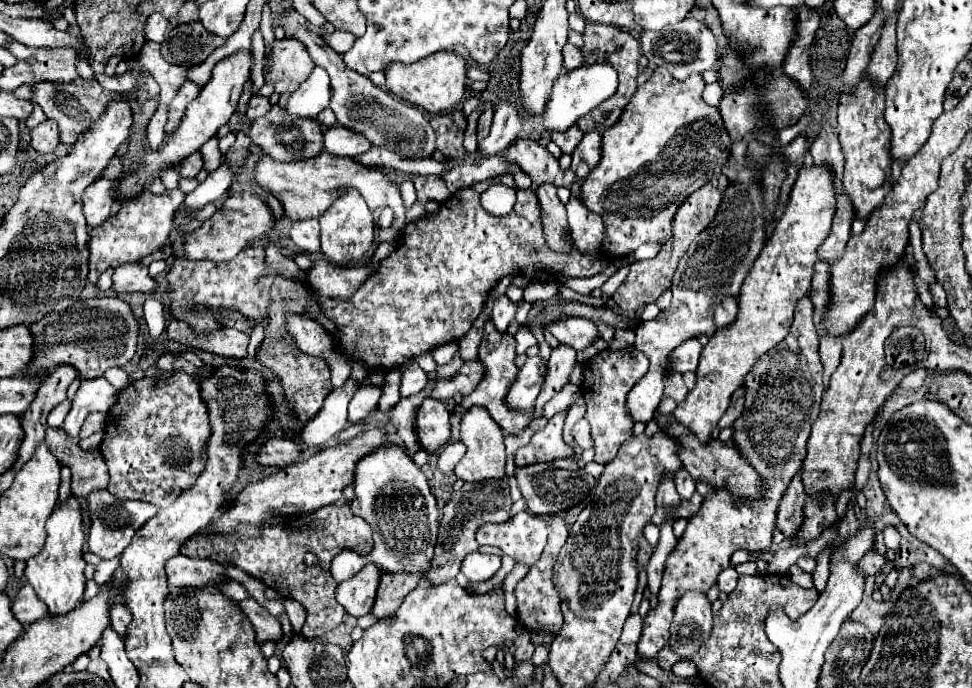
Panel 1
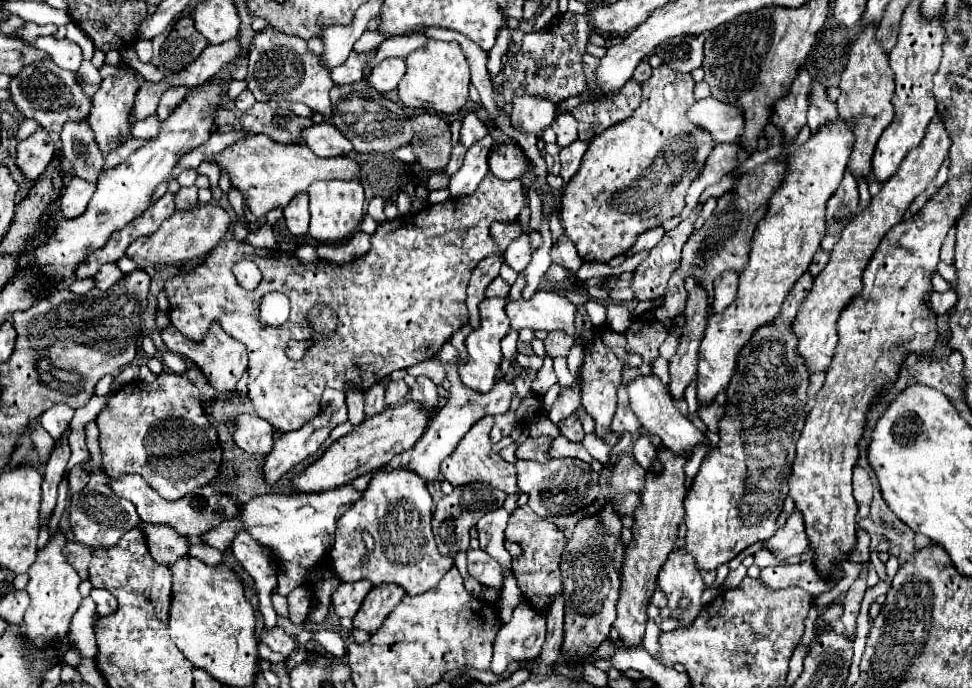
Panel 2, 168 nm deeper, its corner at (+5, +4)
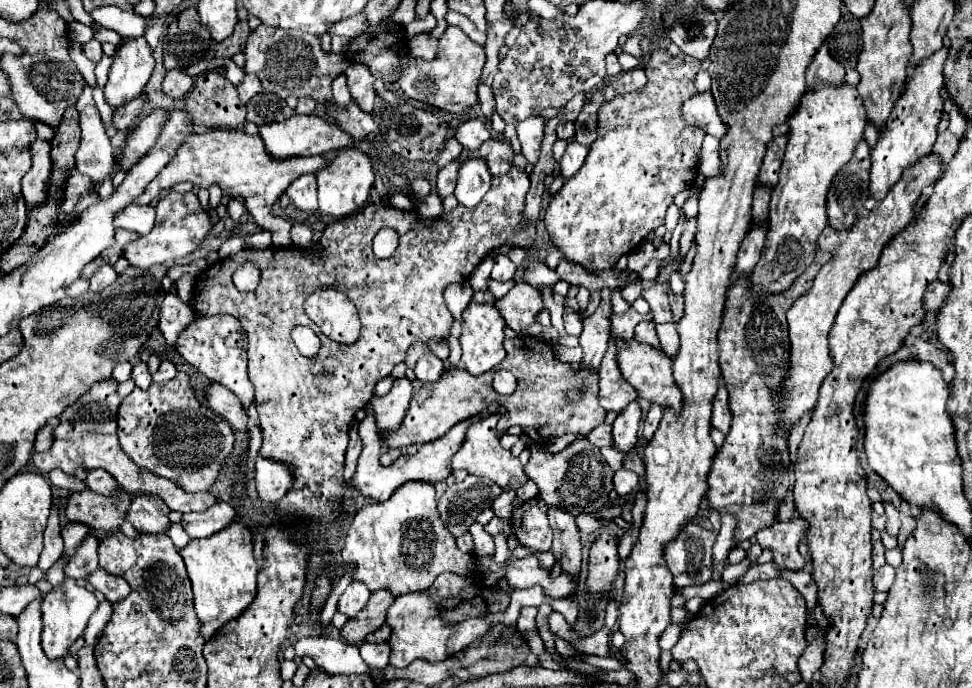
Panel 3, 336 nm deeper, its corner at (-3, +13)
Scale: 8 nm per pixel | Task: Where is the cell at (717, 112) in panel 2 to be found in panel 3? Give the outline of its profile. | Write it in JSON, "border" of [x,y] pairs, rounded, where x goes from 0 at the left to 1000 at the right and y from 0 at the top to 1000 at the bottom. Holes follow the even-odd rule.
{"border":[[[730,132],[716,135],[708,147],[704,147],[702,170],[708,185],[718,185],[737,202],[743,202],[747,193],[747,182],[743,179],[741,167],[737,161],[737,150],[735,150]]]}

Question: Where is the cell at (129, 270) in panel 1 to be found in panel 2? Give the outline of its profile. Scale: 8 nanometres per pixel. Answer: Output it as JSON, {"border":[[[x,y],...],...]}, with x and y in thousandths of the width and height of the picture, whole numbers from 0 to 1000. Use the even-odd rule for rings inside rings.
{"border":[[[107,384],[107,387],[103,390],[103,395],[99,398],[99,419],[111,422],[111,419],[115,419],[117,413],[121,413],[126,404],[130,404],[130,401],[123,395],[121,384]]]}

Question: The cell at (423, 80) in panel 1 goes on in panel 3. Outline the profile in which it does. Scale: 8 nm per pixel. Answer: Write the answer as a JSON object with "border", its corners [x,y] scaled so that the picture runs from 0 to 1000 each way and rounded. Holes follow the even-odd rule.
{"border":[[[461,39],[459,48],[453,54],[449,83],[444,89],[424,86],[414,103],[409,124],[422,144],[434,147],[442,156],[461,164],[475,164],[490,150],[490,124],[496,112],[498,92],[500,92],[498,68],[488,63],[473,39]]]}

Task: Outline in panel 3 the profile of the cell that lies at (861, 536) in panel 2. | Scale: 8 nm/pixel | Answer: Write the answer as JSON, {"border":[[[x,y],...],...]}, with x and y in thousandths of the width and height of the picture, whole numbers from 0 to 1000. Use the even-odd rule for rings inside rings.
{"border":[[[897,769],[897,792],[899,792],[899,798],[897,798],[897,821],[899,821],[899,827],[905,827],[907,821],[909,821],[909,792],[907,792],[907,786],[905,786],[905,775],[903,775],[903,769]]]}

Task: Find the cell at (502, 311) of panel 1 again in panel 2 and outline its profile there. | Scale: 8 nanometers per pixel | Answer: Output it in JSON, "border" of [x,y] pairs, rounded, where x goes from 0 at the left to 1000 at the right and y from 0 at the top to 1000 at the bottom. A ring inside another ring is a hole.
{"border":[[[512,401],[512,404],[500,419],[500,433],[508,433],[508,430],[510,430],[510,433],[519,433],[519,436],[521,436],[521,433],[523,433],[523,424],[525,424],[525,416]]]}

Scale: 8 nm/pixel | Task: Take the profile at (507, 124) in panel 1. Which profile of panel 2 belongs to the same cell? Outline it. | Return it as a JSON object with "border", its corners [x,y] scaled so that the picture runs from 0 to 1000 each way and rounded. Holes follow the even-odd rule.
{"border":[[[500,195],[496,203],[492,203],[477,230],[477,241],[463,259],[463,282],[465,285],[477,285],[486,282],[496,259],[502,253],[502,218],[506,215],[508,201],[506,195]]]}

